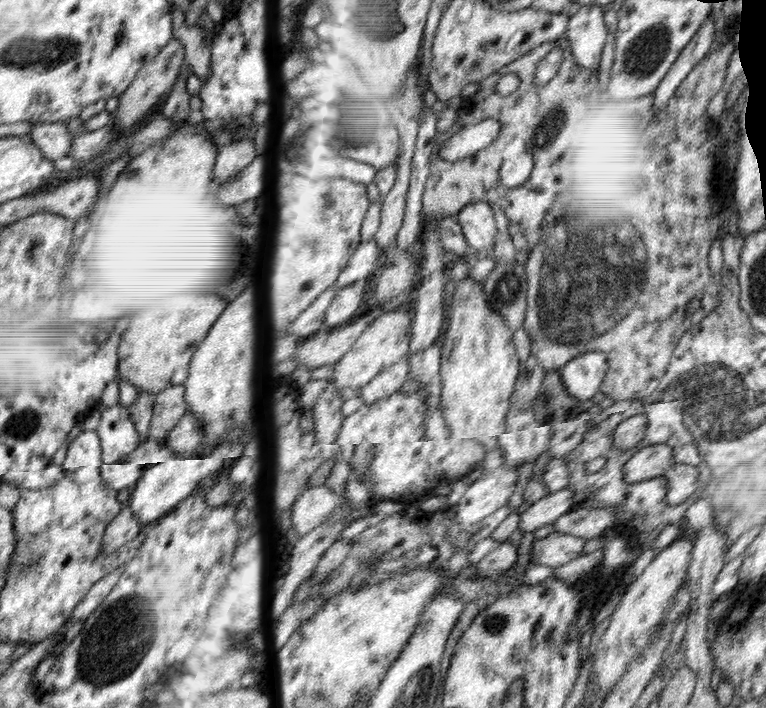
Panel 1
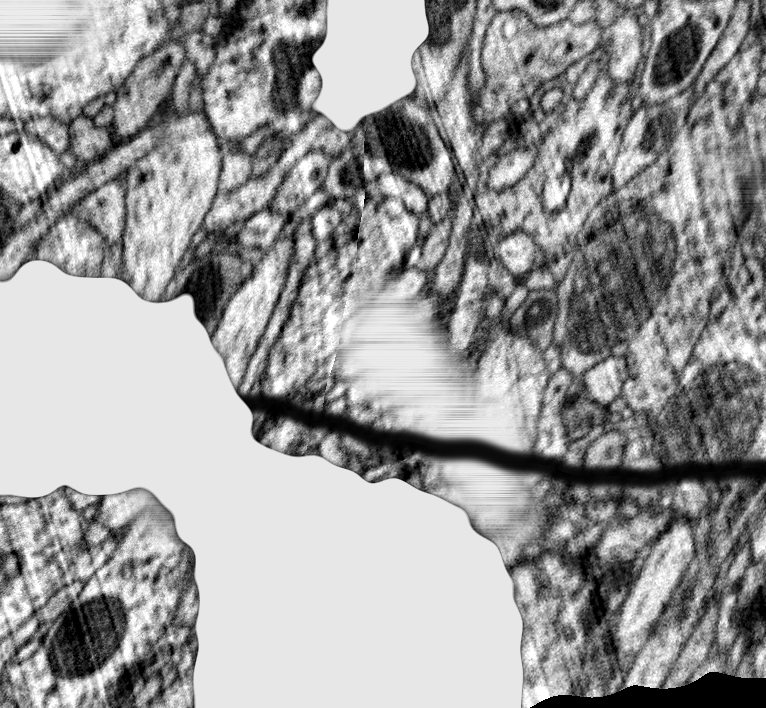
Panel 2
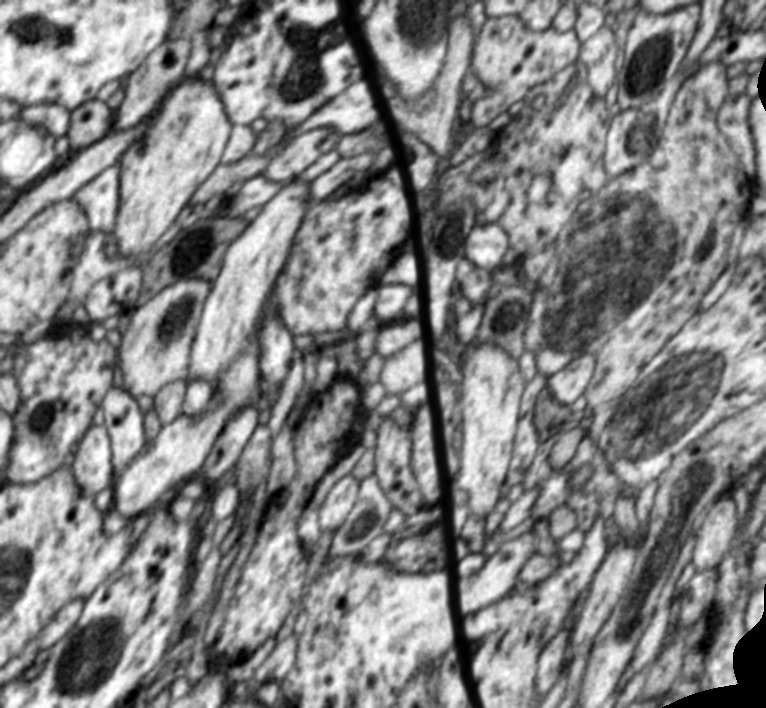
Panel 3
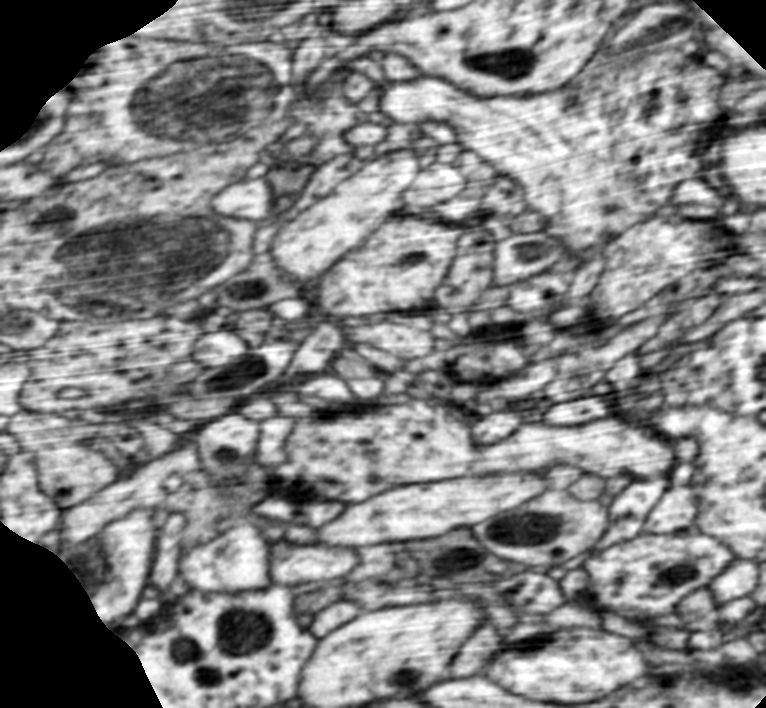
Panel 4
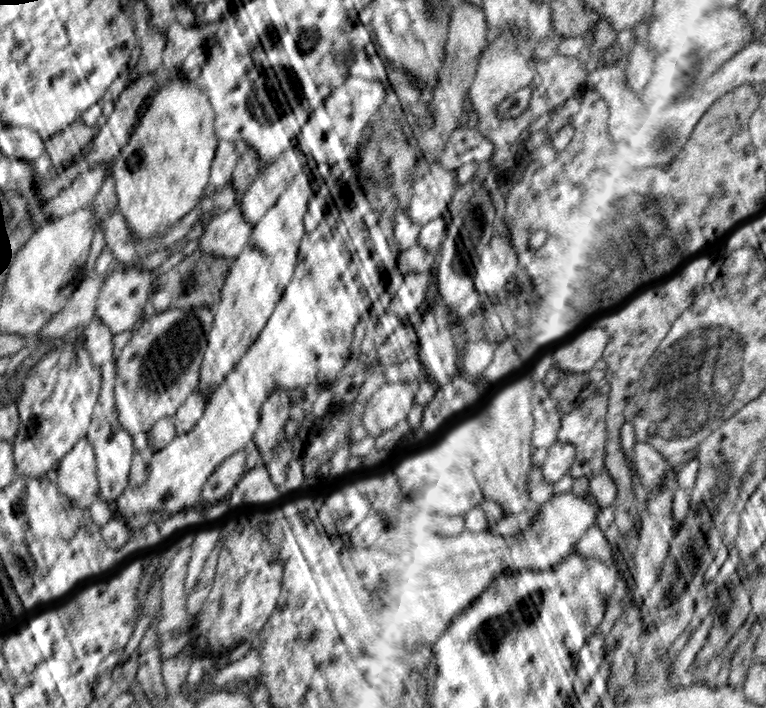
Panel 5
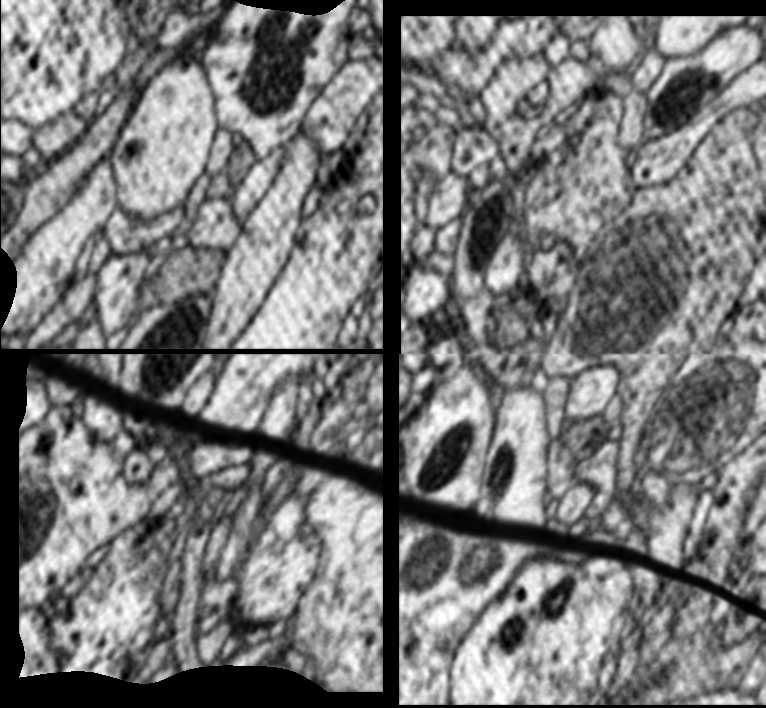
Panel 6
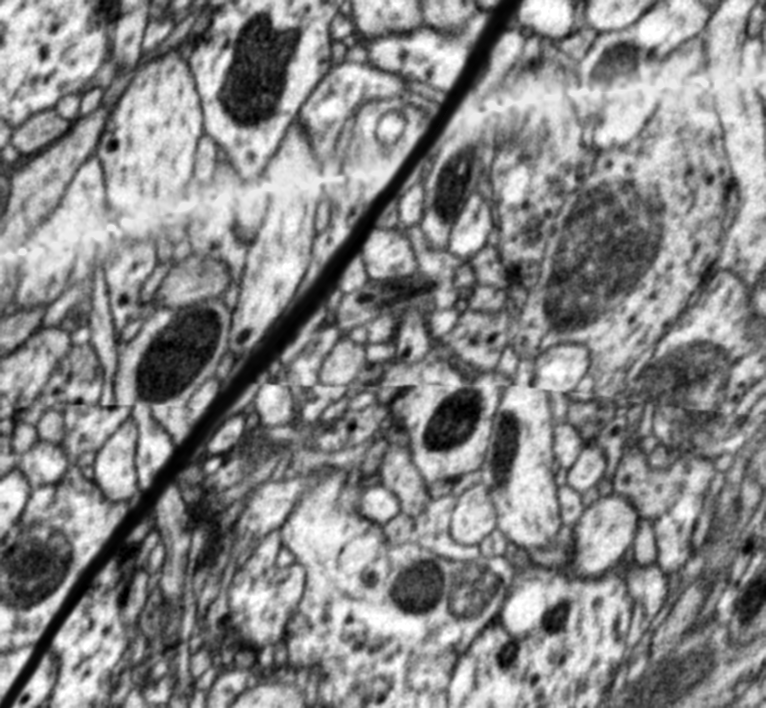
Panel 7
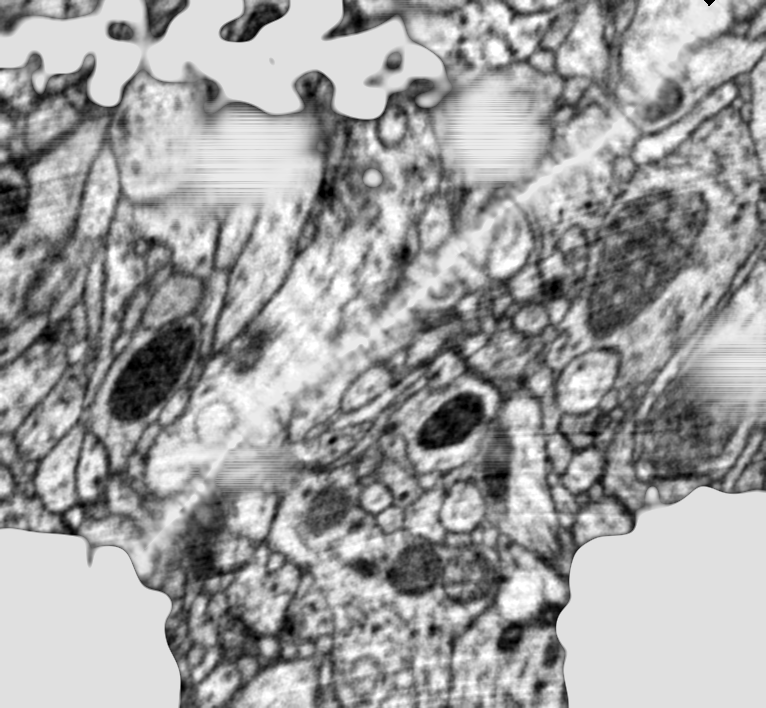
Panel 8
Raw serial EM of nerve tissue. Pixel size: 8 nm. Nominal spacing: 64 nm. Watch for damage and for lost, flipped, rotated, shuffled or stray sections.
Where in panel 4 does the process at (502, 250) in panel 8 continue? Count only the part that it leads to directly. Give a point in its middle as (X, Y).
(217, 347)

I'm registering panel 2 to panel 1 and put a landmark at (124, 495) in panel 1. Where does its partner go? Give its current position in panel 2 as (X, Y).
(86, 514)

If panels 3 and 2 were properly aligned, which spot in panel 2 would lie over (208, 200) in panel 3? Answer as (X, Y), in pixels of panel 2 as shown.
(210, 236)

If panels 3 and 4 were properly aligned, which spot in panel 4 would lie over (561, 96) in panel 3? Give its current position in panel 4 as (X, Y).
(52, 396)

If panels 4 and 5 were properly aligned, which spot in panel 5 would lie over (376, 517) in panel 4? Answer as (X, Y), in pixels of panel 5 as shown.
(278, 247)

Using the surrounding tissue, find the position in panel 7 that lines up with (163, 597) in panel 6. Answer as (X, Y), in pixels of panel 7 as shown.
(151, 616)

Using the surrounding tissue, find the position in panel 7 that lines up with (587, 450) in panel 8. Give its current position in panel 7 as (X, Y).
(597, 441)

